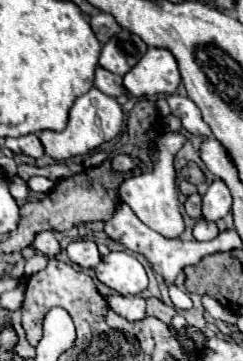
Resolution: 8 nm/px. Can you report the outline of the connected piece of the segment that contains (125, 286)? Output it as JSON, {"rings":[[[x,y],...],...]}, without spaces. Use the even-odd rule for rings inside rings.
{"rings":[[[110,252],[104,256],[96,266],[96,276],[122,296],[140,294],[148,286],[144,266],[128,252]]]}

